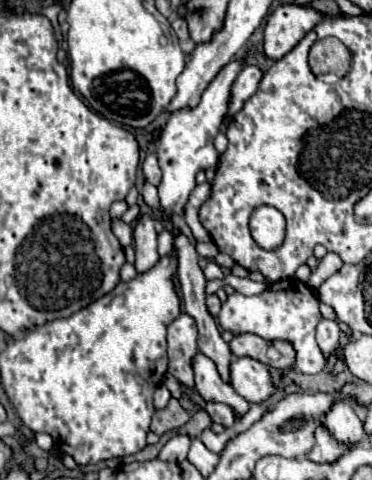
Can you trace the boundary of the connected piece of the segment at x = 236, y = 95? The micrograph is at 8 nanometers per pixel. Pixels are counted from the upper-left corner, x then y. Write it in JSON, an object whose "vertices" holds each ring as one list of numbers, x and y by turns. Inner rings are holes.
{"vertices":[[246,65,238,73,238,77,232,85,232,91,230,91,230,103,228,103,228,113,226,113,228,119,234,117,242,109,244,101,256,93,260,79,262,79,262,71,254,65]]}

